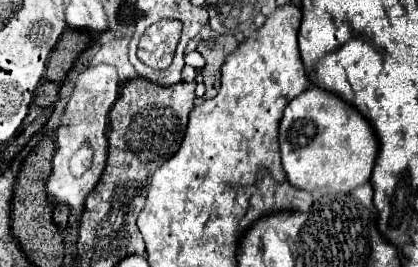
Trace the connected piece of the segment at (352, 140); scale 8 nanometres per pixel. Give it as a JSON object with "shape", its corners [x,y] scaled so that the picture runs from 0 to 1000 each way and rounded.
{"shape":[[[746,326],[703,363],[670,446],[670,573],[675,625],[699,700],[809,730],[837,723],[880,685],[900,603],[904,536],[885,461],[813,363]]]}

